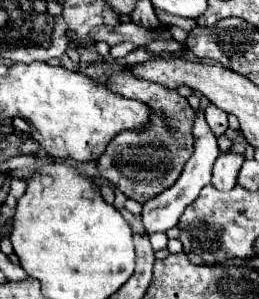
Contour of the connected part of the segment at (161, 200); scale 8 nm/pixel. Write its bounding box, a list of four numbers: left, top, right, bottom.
[142,96,220,234]

